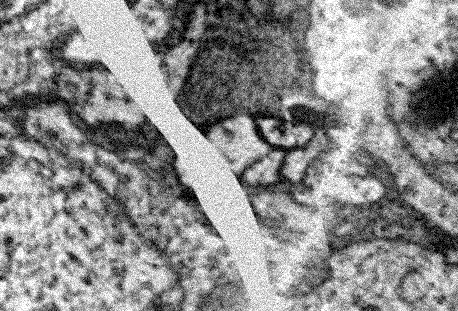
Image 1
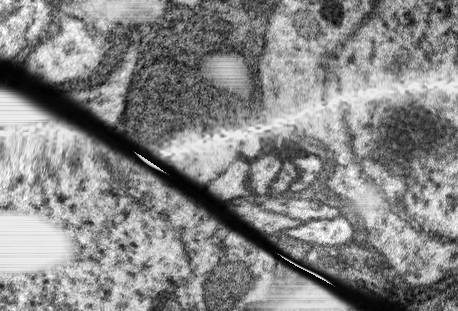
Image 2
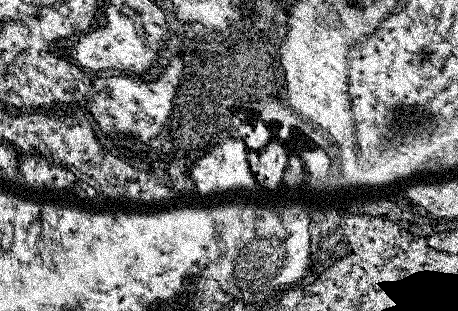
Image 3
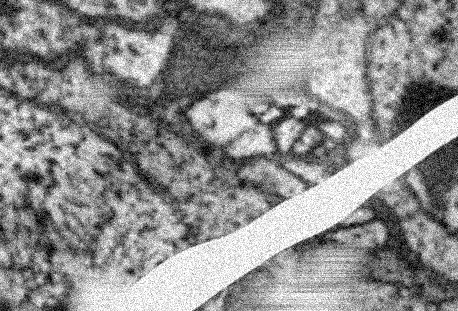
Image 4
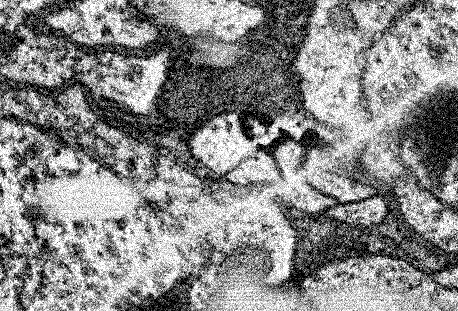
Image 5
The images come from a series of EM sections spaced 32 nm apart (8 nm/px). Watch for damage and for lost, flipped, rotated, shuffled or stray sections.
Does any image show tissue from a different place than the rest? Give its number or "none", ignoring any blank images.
none

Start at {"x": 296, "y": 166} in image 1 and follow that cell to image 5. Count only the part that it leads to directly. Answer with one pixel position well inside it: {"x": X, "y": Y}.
{"x": 287, "y": 155}

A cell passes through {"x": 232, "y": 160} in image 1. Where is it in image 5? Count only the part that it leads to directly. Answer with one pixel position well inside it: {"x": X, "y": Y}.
{"x": 221, "y": 144}

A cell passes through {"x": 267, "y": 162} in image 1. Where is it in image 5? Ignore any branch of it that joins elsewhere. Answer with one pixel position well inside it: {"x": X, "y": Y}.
{"x": 262, "y": 167}

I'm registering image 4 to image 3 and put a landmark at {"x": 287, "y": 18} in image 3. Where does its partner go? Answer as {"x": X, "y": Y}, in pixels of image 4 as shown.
{"x": 311, "y": 13}

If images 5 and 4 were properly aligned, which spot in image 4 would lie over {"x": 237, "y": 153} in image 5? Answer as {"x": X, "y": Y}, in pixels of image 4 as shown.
{"x": 238, "y": 127}

